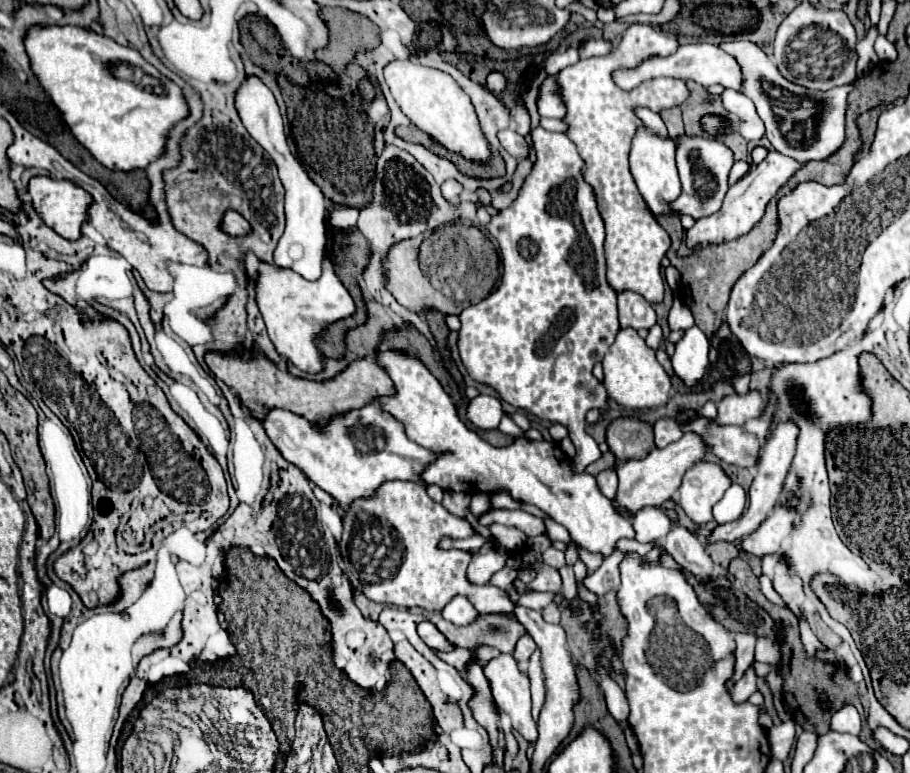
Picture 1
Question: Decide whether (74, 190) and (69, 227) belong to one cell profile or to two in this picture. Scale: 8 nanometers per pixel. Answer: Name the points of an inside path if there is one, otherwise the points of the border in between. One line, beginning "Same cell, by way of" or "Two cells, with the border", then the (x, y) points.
Same cell, by way of (61, 209)

